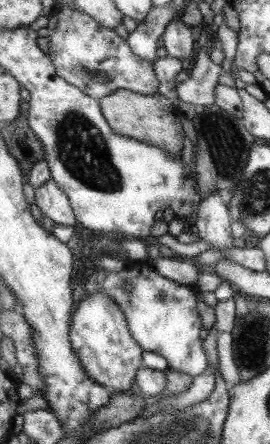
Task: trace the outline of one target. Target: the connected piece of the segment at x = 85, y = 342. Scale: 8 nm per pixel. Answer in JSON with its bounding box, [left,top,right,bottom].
[71,292,144,393]

